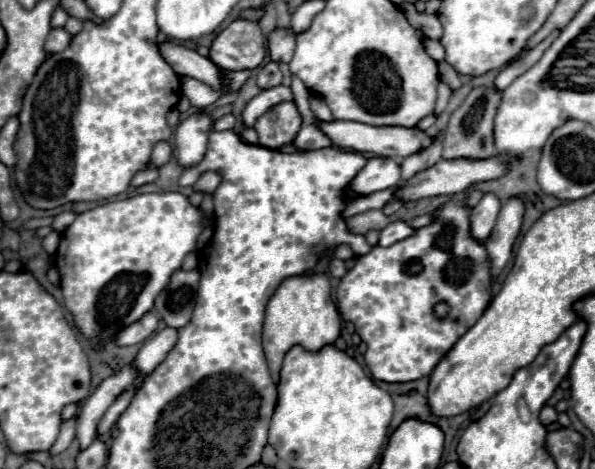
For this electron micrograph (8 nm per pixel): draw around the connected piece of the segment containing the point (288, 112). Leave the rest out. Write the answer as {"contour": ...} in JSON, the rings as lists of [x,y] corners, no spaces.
{"contour":[[[283,102],[269,108],[257,122],[255,130],[259,134],[259,144],[267,148],[281,148],[295,140],[301,128],[301,114],[293,102]]]}

